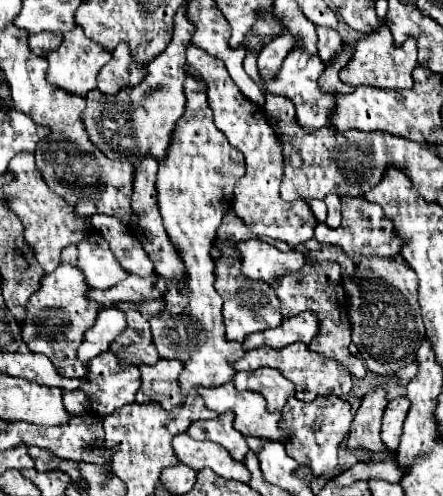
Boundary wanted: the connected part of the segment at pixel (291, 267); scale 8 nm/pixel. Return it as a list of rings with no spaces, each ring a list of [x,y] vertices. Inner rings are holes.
[[[250,239],[236,243],[236,249],[242,257],[242,273],[254,281],[272,283],[276,277],[286,271],[298,271],[304,265],[304,255],[298,251],[282,253],[274,245],[268,245],[262,239]]]

